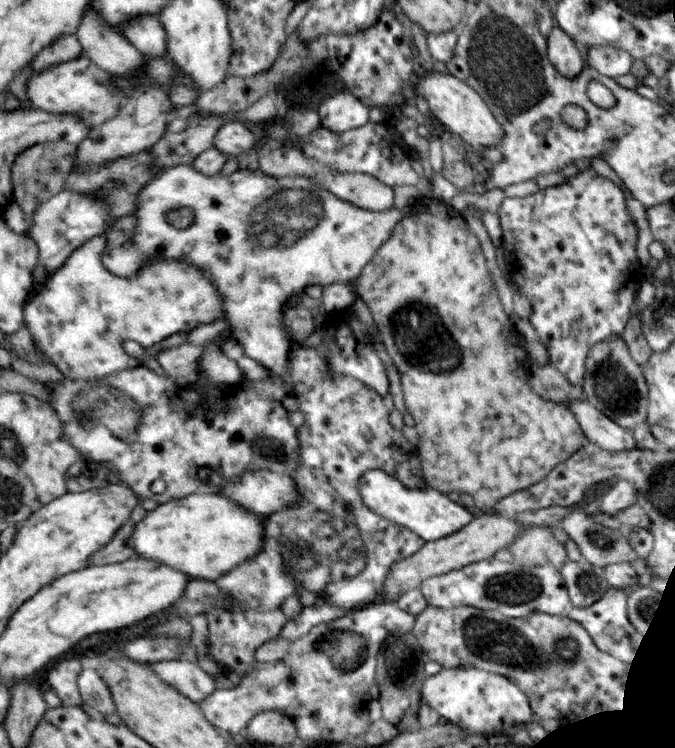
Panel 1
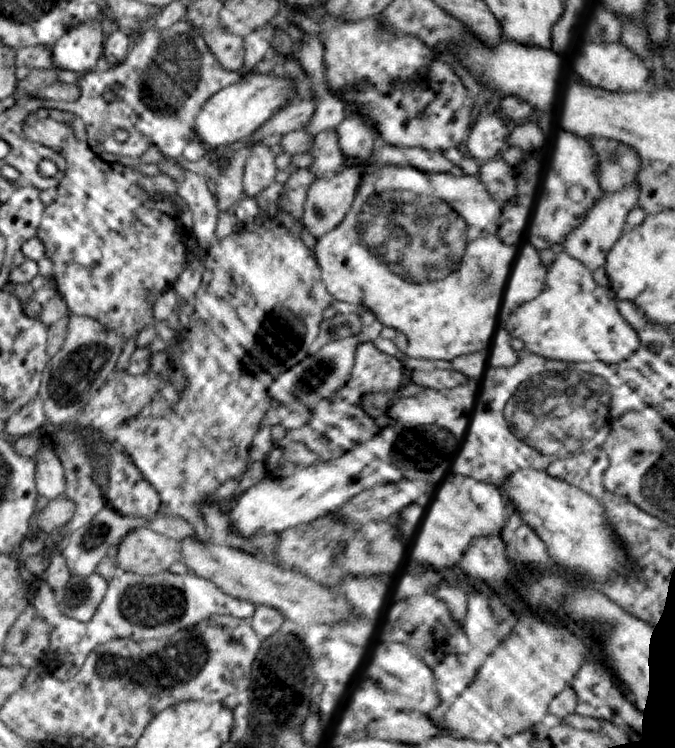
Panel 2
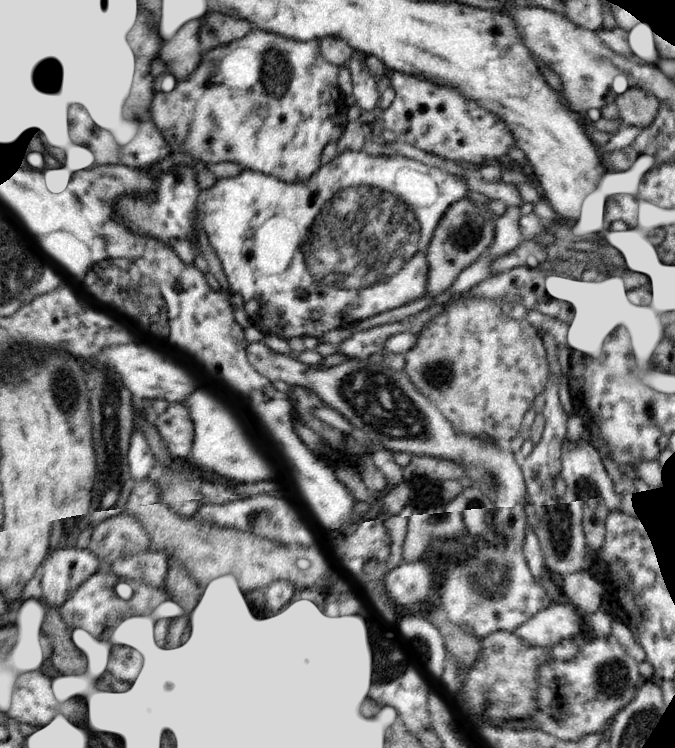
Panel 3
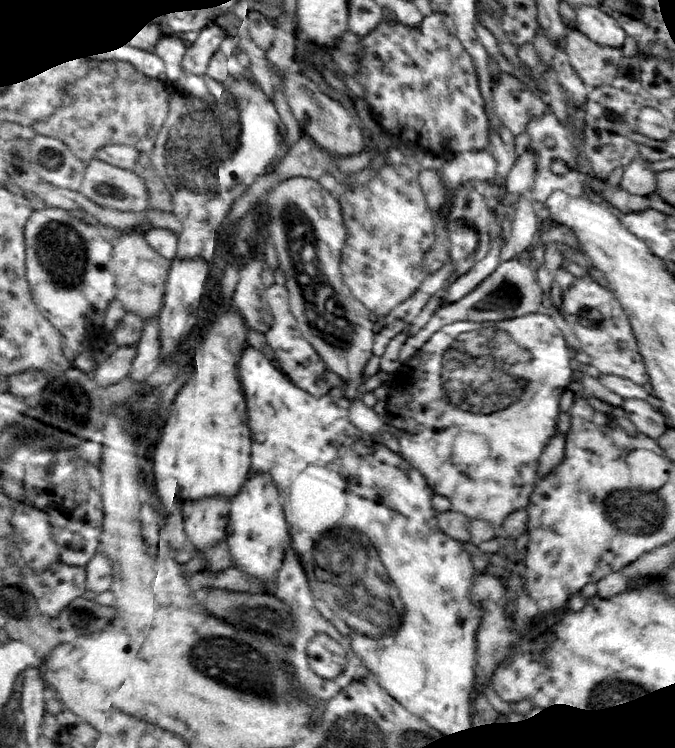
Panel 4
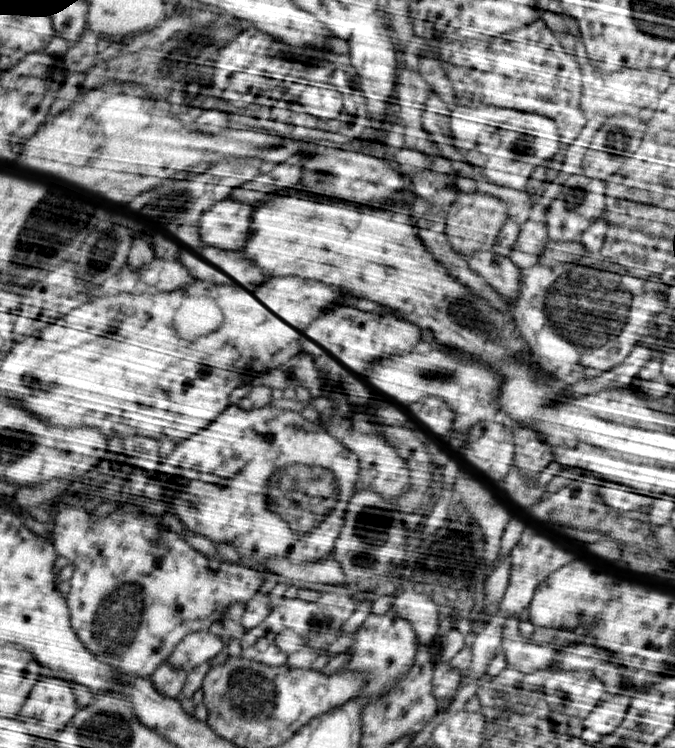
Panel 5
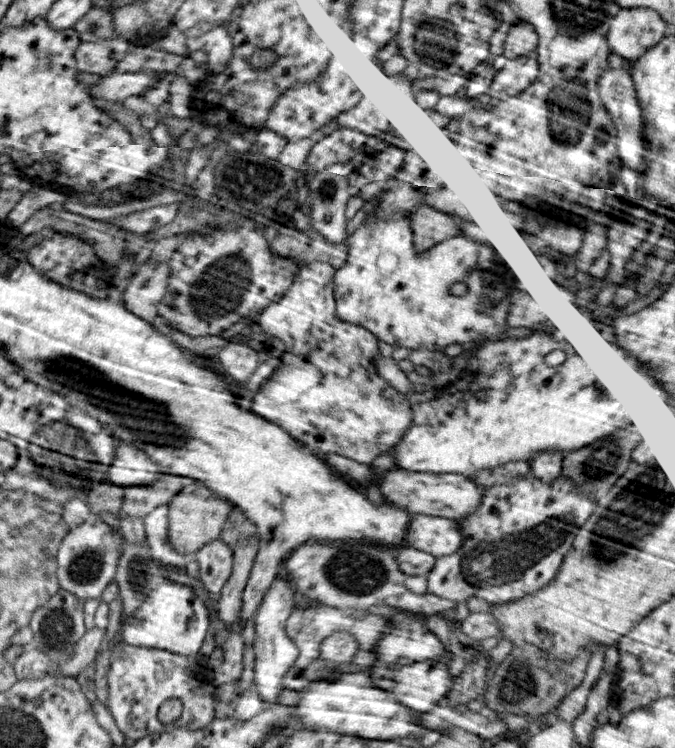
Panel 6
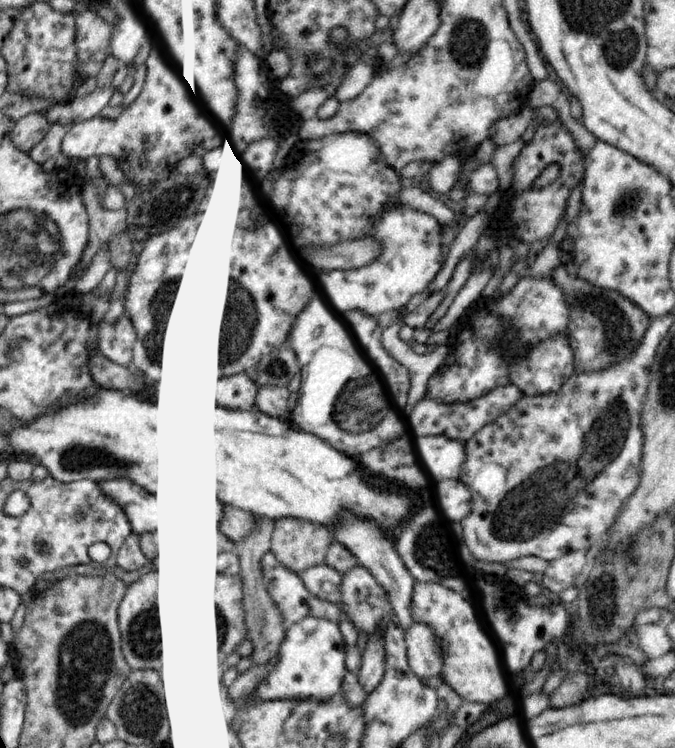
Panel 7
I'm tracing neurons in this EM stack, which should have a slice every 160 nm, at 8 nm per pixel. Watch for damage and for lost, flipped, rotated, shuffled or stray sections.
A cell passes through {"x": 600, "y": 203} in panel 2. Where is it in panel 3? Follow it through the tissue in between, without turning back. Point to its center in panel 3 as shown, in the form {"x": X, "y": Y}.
{"x": 179, "y": 51}

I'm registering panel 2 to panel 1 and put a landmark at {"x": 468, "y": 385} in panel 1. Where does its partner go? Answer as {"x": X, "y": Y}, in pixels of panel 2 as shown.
{"x": 220, "y": 388}

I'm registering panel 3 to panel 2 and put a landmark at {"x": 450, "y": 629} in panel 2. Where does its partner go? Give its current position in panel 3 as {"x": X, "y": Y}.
{"x": 90, "y": 520}

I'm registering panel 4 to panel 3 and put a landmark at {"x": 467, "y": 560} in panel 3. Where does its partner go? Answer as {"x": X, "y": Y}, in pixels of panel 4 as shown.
{"x": 209, "y": 183}

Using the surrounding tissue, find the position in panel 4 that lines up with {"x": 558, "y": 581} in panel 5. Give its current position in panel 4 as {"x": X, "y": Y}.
{"x": 502, "y": 106}

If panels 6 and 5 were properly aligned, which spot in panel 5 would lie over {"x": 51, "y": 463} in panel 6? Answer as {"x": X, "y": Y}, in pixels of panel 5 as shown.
{"x": 598, "y": 303}

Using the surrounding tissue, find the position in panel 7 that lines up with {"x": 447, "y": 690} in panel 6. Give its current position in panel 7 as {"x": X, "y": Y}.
{"x": 544, "y": 662}

